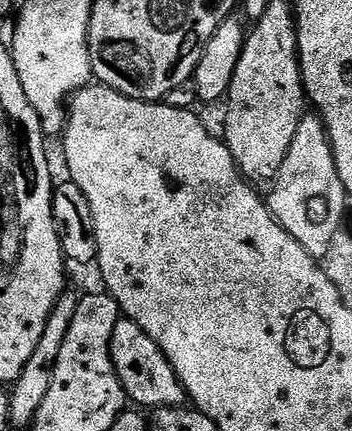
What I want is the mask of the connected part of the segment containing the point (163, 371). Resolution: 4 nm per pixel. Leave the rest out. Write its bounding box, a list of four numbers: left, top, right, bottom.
[110,318,188,410]

